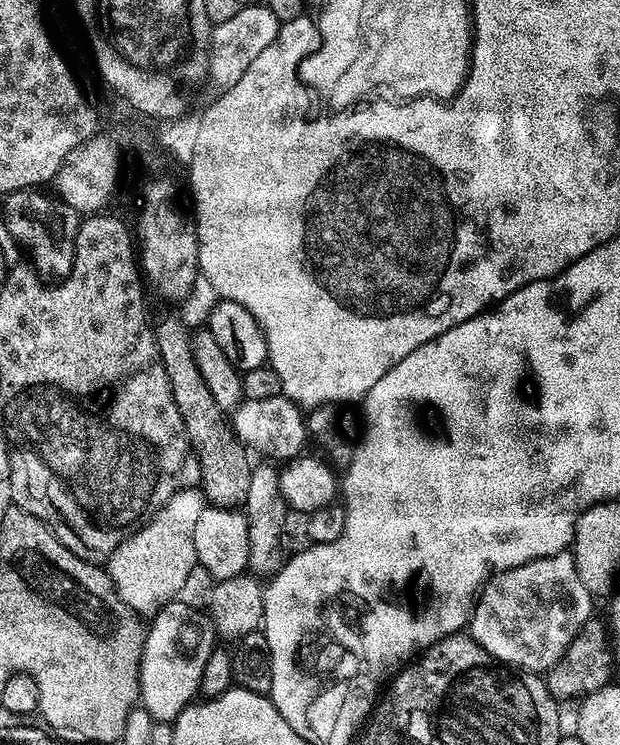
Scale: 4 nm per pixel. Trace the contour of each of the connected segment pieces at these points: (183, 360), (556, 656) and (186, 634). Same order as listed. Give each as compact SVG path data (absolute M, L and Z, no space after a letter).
M166 320L160 325L157 323L154 331L160 357L166 366L166 378L170 382L172 393L174 394L174 406L178 406L178 414L182 414L184 433L188 435L191 451L200 463L200 488L202 489L202 495L209 505L217 508L235 509L237 506L245 503L247 491L250 487L254 464L248 461L248 456L250 457L249 449L241 444L239 438L232 430L229 417L220 409L218 402L214 402L214 398L206 386L206 381L202 379L202 373L199 372L198 365L194 362L192 337L189 329L184 329L176 320Z
M565 550L489 576L472 606L470 635L494 659L500 660L508 667L544 674L558 663L562 654L566 654L570 642L574 642L584 623L593 619L592 601L594 596L579 578L573 553Z
M175 599L151 617L144 633L144 649L140 659L139 703L158 721L175 721L176 715L197 699L202 670L213 648L217 647L216 629L207 611L186 606Z

